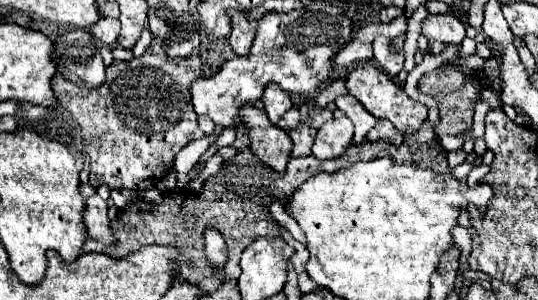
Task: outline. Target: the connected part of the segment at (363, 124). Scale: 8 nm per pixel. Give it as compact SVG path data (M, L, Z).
M350 94L338 96L336 106L354 122L354 144L362 144L366 140L368 130L376 124L376 118Z

